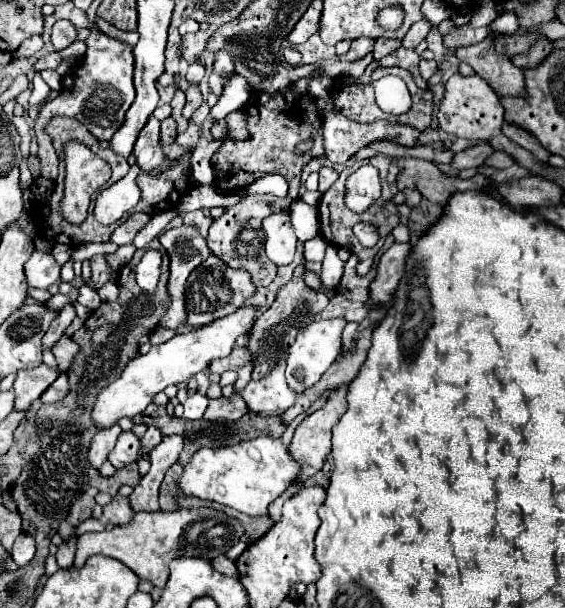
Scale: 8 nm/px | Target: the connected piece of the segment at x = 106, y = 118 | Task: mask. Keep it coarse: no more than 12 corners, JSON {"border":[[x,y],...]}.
{"border":[[90,29],[86,53],[34,122],[40,177],[58,177],[44,131],[73,117],[110,141],[136,93],[132,47]]}

